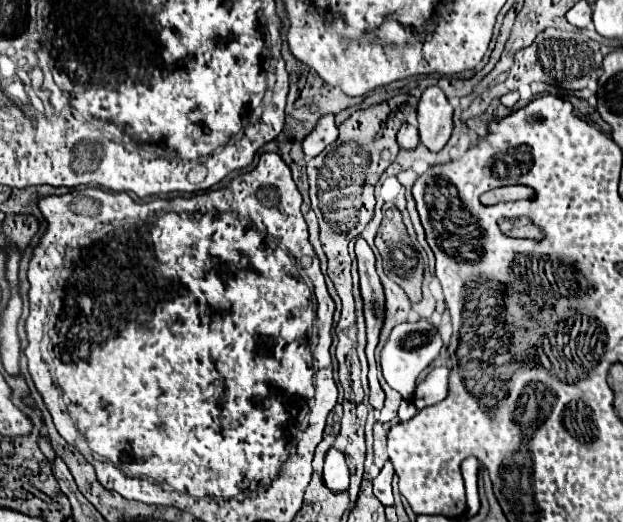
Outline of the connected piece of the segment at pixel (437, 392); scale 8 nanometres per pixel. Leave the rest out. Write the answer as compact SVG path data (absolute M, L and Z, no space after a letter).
M437 367L433 369L425 381L421 381L415 389L413 403L417 409L437 405L441 403L449 393L449 369L447 367Z

